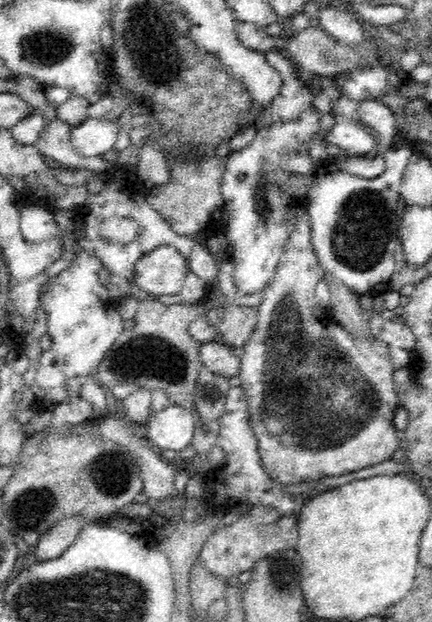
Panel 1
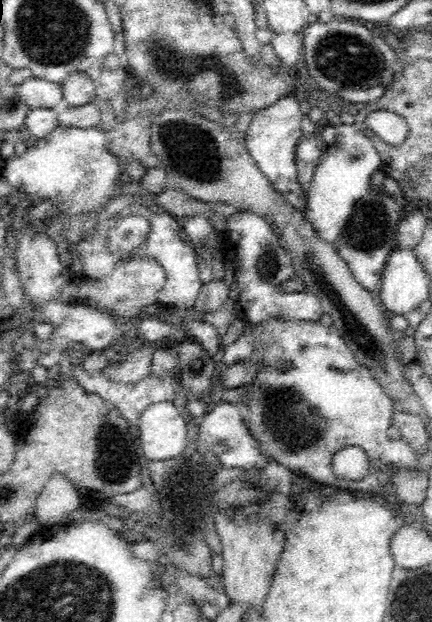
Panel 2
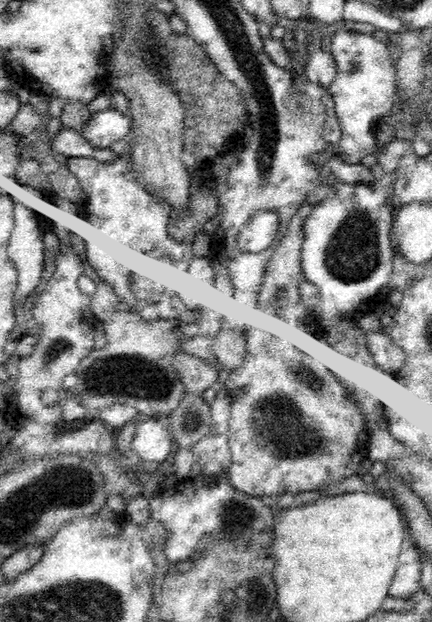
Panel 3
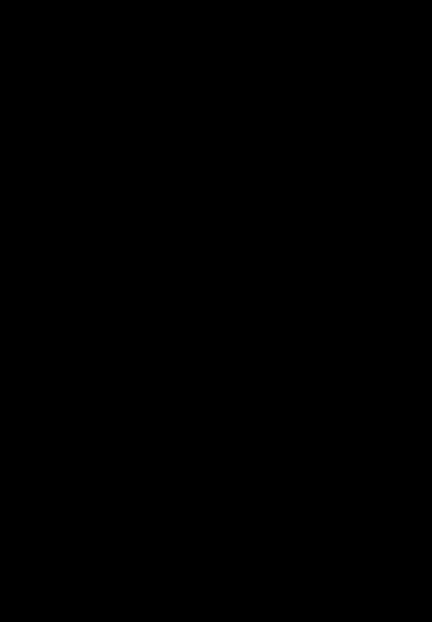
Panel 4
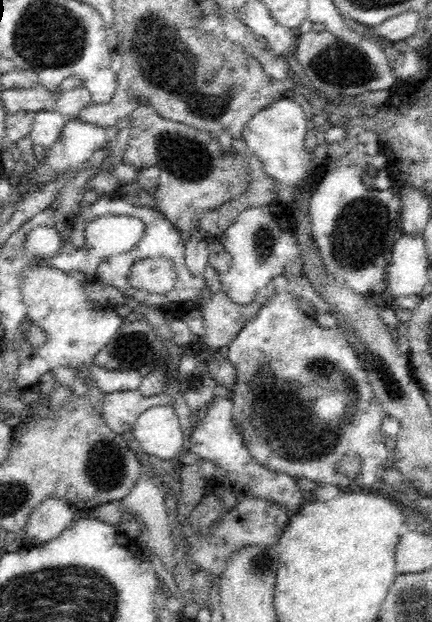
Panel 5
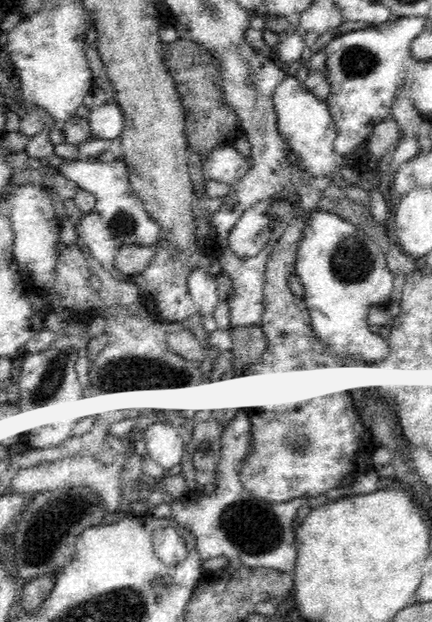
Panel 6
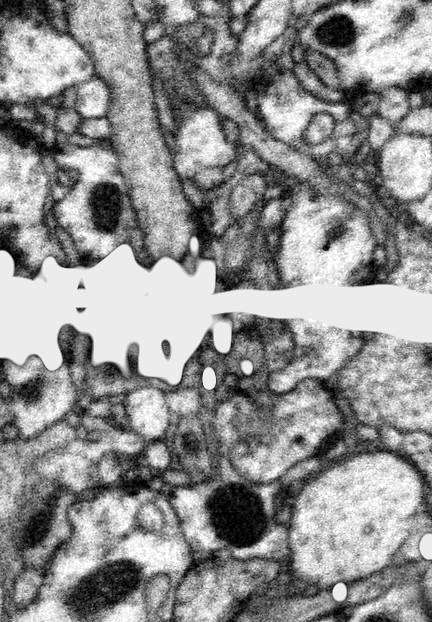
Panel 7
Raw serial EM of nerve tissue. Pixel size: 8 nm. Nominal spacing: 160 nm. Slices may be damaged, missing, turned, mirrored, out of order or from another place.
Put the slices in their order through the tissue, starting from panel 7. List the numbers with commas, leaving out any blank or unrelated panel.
7, 6, 3, 1, 5, 2

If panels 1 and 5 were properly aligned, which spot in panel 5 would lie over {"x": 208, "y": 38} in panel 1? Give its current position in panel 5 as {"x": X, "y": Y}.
{"x": 211, "y": 44}

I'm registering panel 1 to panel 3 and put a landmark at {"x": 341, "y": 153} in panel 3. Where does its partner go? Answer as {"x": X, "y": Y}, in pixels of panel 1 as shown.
{"x": 340, "y": 148}

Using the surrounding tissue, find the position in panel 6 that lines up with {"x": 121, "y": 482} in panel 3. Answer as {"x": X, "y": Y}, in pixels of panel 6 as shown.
{"x": 140, "y": 489}

